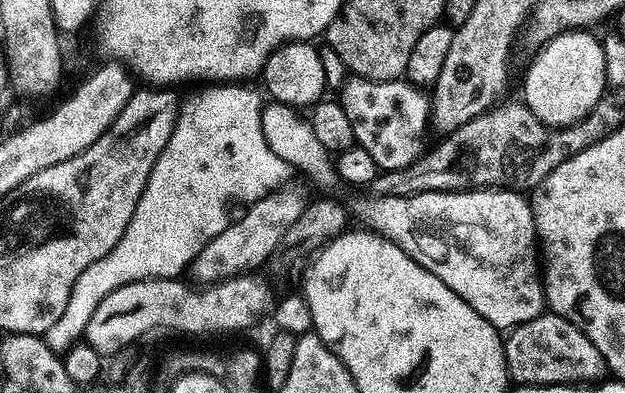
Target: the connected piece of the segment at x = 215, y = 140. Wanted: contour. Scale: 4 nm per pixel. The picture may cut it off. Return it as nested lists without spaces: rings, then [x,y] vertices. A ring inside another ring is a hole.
[[[214,84],[210,90],[204,90],[190,102],[185,101],[180,107],[180,114],[174,124],[174,132],[170,132],[170,140],[166,140],[166,148],[158,156],[154,168],[148,177],[146,188],[134,208],[134,216],[130,216],[130,224],[126,224],[126,232],[106,252],[102,260],[94,260],[78,280],[74,280],[74,288],[70,292],[70,300],[66,300],[66,308],[62,316],[50,324],[50,328],[42,335],[50,349],[63,352],[81,339],[87,321],[94,315],[102,300],[121,288],[124,284],[146,281],[150,278],[181,277],[183,270],[191,267],[192,261],[227,228],[232,206],[239,202],[251,204],[262,200],[268,194],[275,194],[285,185],[288,177],[294,174],[291,166],[274,154],[266,140],[263,128],[265,100],[260,99],[259,89],[251,90],[248,84]]]

